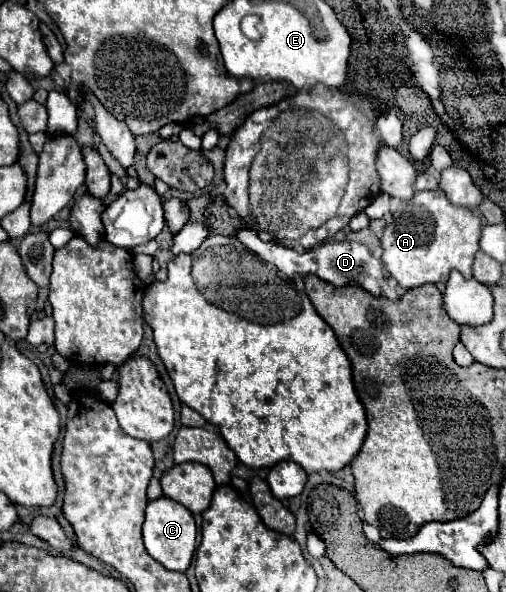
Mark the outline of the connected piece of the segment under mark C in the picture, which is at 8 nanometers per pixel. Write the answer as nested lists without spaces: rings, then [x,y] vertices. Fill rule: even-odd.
[[[166,496],[150,500],[146,506],[146,520],[144,520],[142,534],[144,534],[144,546],[148,554],[154,560],[158,560],[162,566],[178,572],[184,572],[190,566],[196,550],[196,522],[188,512],[188,508],[184,508],[182,504]]]

